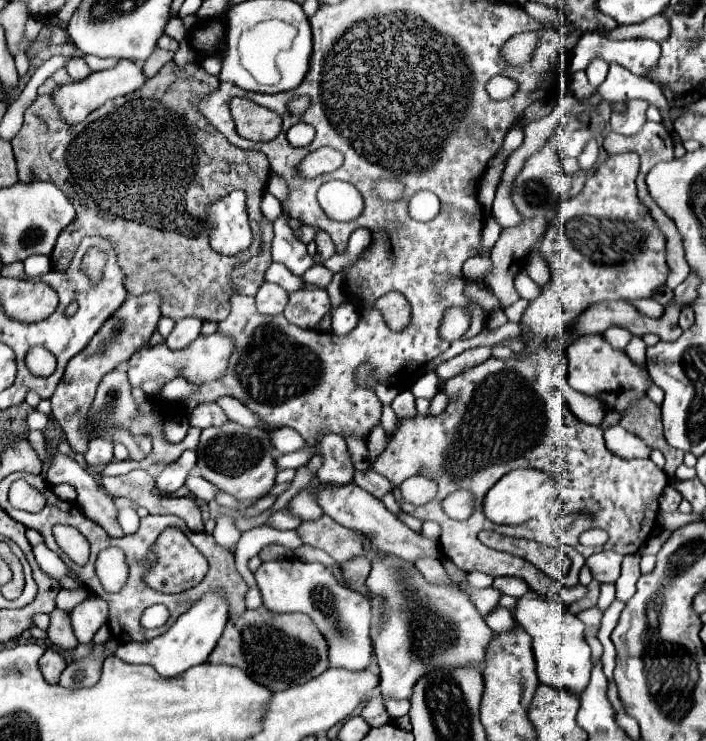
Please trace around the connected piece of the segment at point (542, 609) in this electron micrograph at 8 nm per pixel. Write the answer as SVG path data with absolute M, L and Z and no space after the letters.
M525 595L517 601L515 621L523 625L523 629L533 639L539 683L561 687L579 697L587 689L591 675L591 647L585 641L585 625L579 621L579 617L569 613L567 605L559 599Z

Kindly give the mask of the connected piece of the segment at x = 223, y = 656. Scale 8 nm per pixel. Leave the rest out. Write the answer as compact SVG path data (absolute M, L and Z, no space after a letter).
M265 607L245 611L239 617L229 617L225 631L211 651L207 663L227 663L243 669L255 683L267 689L283 691L291 685L301 685L321 675L327 669L327 643L315 631L311 619L303 613L271 613Z

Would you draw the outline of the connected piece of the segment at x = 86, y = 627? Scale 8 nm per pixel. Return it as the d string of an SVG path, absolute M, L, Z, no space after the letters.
M99 597L85 599L71 611L71 621L77 637L83 637L85 631L97 631L107 623L107 603L103 603Z

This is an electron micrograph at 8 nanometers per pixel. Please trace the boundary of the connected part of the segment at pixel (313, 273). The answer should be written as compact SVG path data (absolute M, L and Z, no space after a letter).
M313 265L307 273L303 273L303 277L307 281L307 285L315 285L315 287L321 287L321 289L327 289L331 279L333 279L333 273L321 265Z

